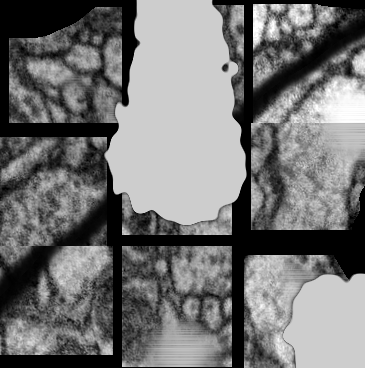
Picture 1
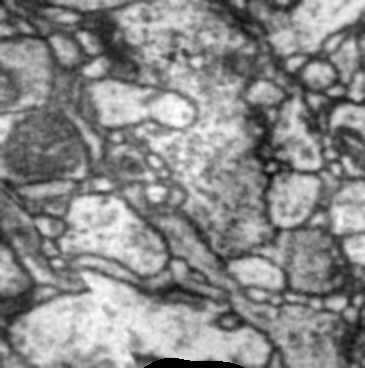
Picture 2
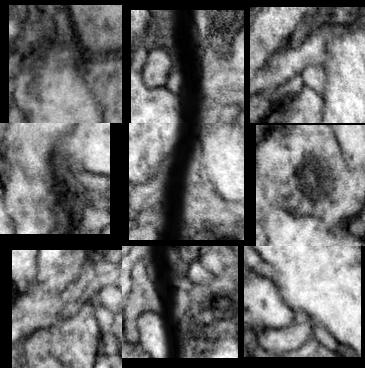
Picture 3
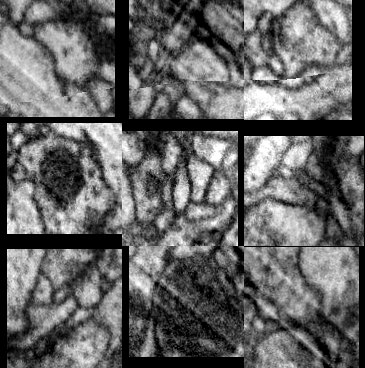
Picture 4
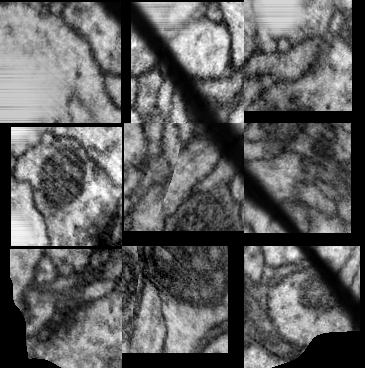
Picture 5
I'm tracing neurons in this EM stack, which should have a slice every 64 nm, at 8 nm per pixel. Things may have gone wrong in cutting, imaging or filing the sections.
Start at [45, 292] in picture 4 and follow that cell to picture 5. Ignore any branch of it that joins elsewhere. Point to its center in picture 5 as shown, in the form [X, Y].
[46, 272]

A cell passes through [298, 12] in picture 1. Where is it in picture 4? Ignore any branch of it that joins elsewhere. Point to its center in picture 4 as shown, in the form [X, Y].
[332, 16]

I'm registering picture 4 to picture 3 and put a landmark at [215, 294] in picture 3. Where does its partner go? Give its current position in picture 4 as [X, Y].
[106, 59]

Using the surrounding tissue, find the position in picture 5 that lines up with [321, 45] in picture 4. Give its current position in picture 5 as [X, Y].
[318, 1]

